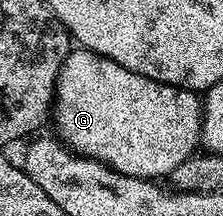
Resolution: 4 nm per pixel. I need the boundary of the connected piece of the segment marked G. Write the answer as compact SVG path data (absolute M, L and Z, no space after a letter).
M71 49L60 68L54 97L52 122L58 125L57 137L75 154L94 158L124 176L165 179L176 164L194 157L202 140L202 98L195 91L140 76L91 50Z

